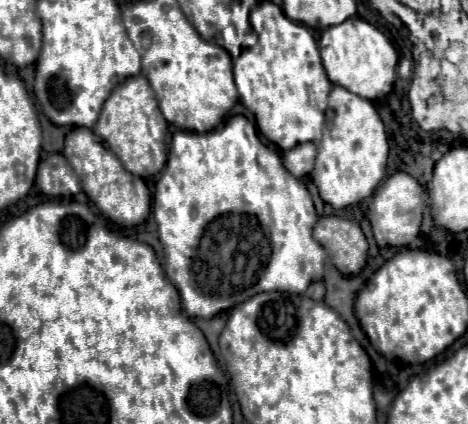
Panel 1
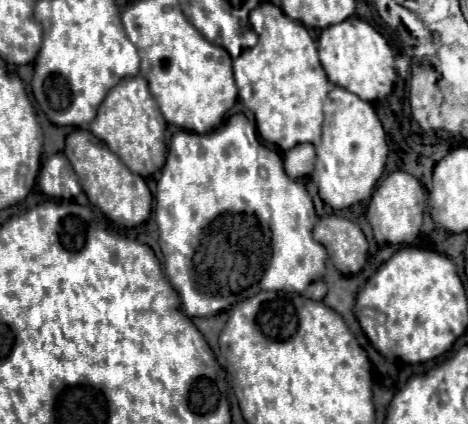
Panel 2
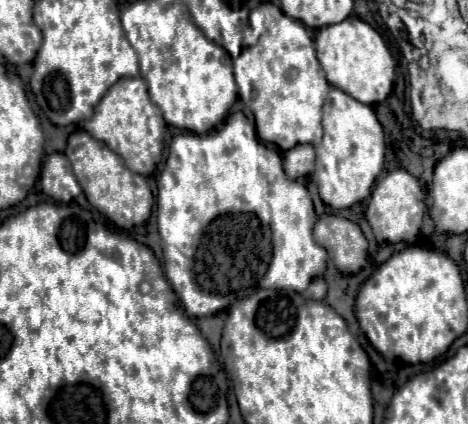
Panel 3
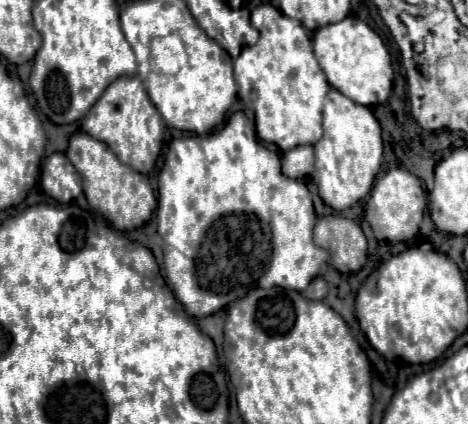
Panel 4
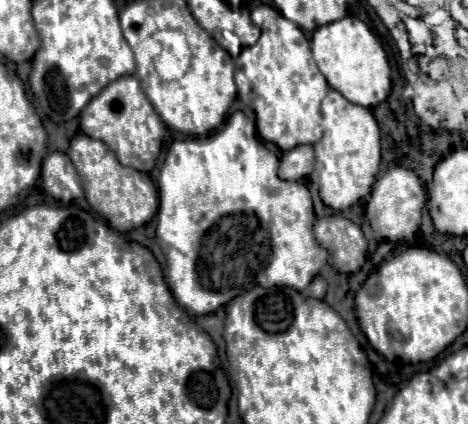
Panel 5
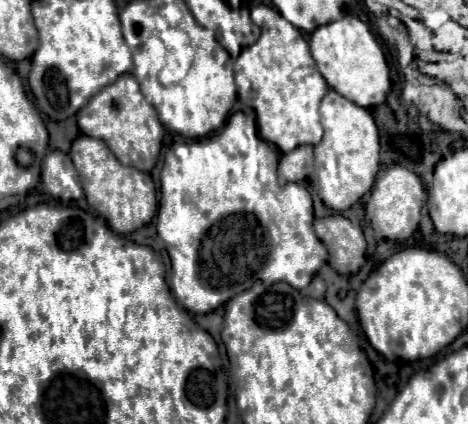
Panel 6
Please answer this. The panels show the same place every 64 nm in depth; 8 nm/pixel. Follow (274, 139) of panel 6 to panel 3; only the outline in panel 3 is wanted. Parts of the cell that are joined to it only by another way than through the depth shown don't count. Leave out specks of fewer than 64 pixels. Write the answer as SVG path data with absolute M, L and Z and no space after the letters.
M266 2L250 12L252 28L260 28L258 44L242 50L233 62L233 74L240 100L256 116L256 133L262 142L272 142L282 150L296 144L316 144L318 124L322 136L322 104L330 92L330 84L316 58L314 40L300 20L284 16L284 12Z

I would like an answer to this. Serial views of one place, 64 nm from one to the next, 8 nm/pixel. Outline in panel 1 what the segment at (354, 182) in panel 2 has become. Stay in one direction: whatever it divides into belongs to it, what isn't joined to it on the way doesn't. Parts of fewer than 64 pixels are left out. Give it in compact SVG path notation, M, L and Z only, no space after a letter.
M332 84L326 108L326 124L322 126L322 138L316 145L318 156L310 177L318 186L320 198L332 208L346 208L350 204L370 198L376 186L384 180L388 160L388 138L374 104L360 98L346 88Z

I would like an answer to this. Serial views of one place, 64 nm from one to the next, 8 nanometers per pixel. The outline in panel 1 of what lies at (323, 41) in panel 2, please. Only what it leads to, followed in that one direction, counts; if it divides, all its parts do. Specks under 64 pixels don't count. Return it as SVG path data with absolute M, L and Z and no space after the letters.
M352 16L342 24L326 28L320 38L320 56L330 82L344 86L362 98L380 100L394 86L398 52L378 28L364 22L360 16Z

